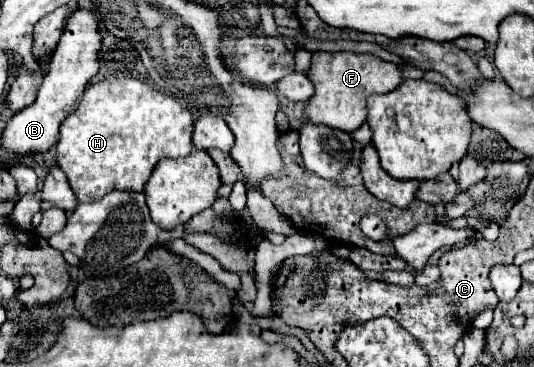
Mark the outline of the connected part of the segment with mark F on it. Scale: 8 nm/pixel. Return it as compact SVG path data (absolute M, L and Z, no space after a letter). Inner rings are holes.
M313 52L309 80L315 86L315 96L307 102L305 118L315 124L335 126L345 132L357 130L367 118L367 96L387 94L403 82L401 68L373 54L355 52Z

